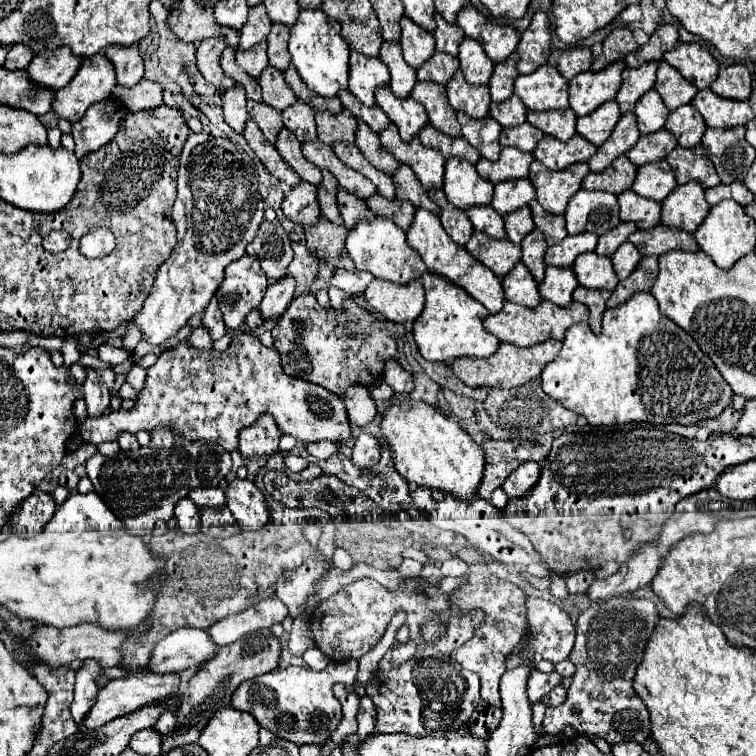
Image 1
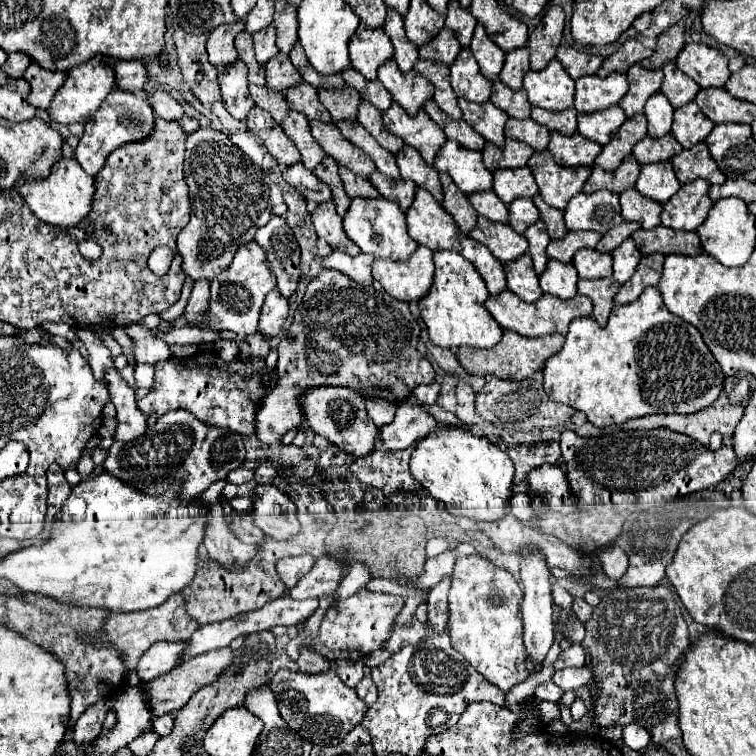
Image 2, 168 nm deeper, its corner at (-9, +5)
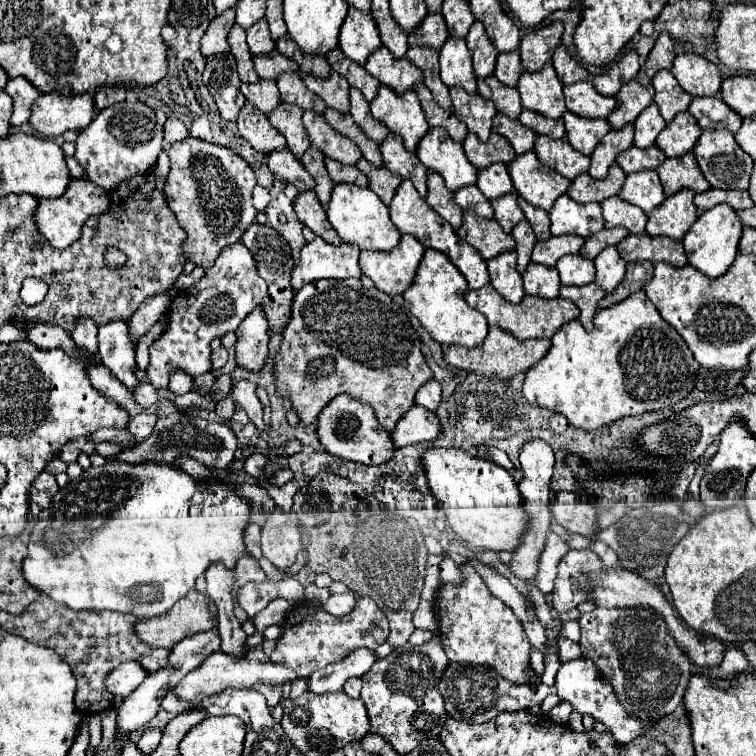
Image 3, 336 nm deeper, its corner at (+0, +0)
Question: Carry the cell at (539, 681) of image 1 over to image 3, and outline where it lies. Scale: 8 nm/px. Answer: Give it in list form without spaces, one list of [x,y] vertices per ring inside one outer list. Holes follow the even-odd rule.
[[[574,659],[574,661],[568,661],[568,663],[562,663],[560,669],[558,669],[558,675],[556,675],[556,691],[558,691],[558,697],[562,701],[568,701],[574,705],[576,711],[580,711],[582,715],[588,713],[588,715],[594,715],[594,719],[602,721],[608,731],[614,735],[616,741],[620,743],[630,743],[632,739],[640,737],[644,733],[644,727],[646,723],[638,721],[636,717],[630,717],[624,707],[618,703],[614,691],[612,691],[612,685],[598,673],[596,665],[590,661],[590,659]]]

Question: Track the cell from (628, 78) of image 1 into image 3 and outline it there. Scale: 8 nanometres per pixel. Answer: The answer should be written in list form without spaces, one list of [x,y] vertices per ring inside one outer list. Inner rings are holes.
[[[628,81],[620,91],[616,93],[616,107],[608,115],[608,121],[612,129],[620,129],[628,123],[634,123],[642,109],[646,109],[652,103],[654,87],[652,85],[640,85],[638,81]]]

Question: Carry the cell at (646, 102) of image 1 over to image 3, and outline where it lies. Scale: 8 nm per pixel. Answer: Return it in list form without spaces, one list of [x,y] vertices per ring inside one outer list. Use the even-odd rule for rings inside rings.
[[[652,103],[638,115],[638,119],[634,121],[634,127],[636,127],[634,145],[636,147],[652,147],[656,143],[658,133],[666,127],[666,123],[660,117],[658,107]]]

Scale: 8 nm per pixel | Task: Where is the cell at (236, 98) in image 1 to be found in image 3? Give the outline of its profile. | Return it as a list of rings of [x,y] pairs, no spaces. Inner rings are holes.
[[[222,53],[206,59],[204,85],[212,93],[220,115],[226,121],[236,121],[238,111],[244,107],[246,99],[240,93],[240,79],[232,53]]]

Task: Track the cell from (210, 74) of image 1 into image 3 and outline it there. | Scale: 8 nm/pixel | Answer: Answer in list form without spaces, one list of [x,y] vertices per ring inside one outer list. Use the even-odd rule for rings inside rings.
[[[228,9],[222,15],[218,15],[214,21],[210,21],[210,25],[202,37],[202,47],[200,47],[204,57],[230,51],[226,37],[228,37],[228,31],[232,29],[232,25],[234,25],[234,9]]]

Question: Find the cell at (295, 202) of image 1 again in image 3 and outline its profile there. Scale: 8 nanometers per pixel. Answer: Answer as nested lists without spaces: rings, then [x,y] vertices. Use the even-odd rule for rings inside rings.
[[[290,149],[270,153],[268,167],[280,181],[294,185],[300,193],[314,189],[314,179],[308,175],[308,171],[302,167],[302,163],[290,153]]]

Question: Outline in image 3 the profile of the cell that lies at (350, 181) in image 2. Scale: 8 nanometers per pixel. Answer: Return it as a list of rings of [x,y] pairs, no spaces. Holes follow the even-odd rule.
[[[326,157],[326,169],[334,183],[354,183],[358,187],[368,187],[368,179],[356,167],[348,167]]]

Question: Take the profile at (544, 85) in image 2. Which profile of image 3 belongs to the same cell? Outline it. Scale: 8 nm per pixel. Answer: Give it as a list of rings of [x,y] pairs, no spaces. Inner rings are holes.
[[[546,63],[540,71],[520,75],[518,93],[522,97],[522,107],[532,109],[550,119],[560,119],[566,111],[562,81],[556,77],[552,63]]]

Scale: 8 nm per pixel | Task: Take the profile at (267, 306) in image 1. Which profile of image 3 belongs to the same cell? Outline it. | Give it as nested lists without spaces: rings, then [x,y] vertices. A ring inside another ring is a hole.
[[[260,305],[256,307],[256,311],[252,311],[252,315],[248,315],[248,319],[244,319],[244,323],[240,323],[236,337],[236,363],[240,367],[258,371],[268,357],[270,341],[268,319],[264,319],[264,309]]]

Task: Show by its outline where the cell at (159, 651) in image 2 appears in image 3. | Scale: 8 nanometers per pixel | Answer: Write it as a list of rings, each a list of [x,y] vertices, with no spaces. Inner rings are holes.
[[[128,661],[118,665],[106,679],[106,687],[108,691],[112,691],[114,695],[120,697],[128,697],[128,693],[132,693],[144,679],[148,677],[148,671],[144,671],[138,663]]]

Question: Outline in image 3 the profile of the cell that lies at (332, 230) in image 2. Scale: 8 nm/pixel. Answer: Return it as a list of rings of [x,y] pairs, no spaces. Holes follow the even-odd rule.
[[[306,191],[306,193],[300,193],[298,199],[294,201],[294,211],[298,215],[298,219],[310,227],[318,237],[322,237],[326,243],[342,243],[342,239],[336,235],[334,227],[328,223],[328,217],[326,217],[326,211],[324,207],[320,205],[320,201],[316,199],[316,193],[314,191]]]

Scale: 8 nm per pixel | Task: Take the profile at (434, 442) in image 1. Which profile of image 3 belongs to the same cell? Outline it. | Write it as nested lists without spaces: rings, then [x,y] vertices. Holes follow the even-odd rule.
[[[426,449],[422,459],[430,493],[438,501],[452,531],[472,547],[492,551],[512,551],[528,517],[520,509],[522,497],[514,477],[490,459],[468,455],[456,449]]]

